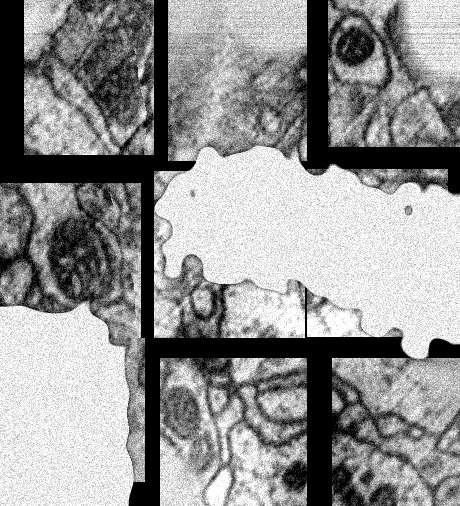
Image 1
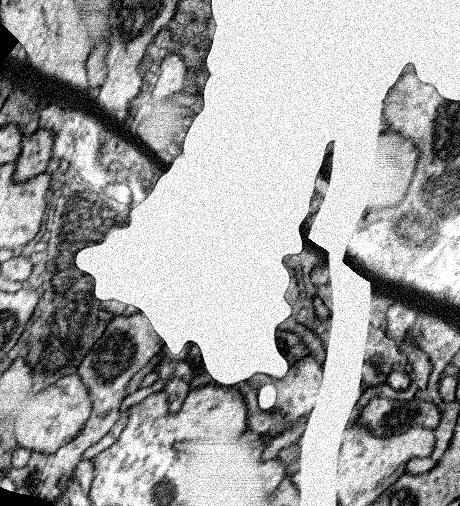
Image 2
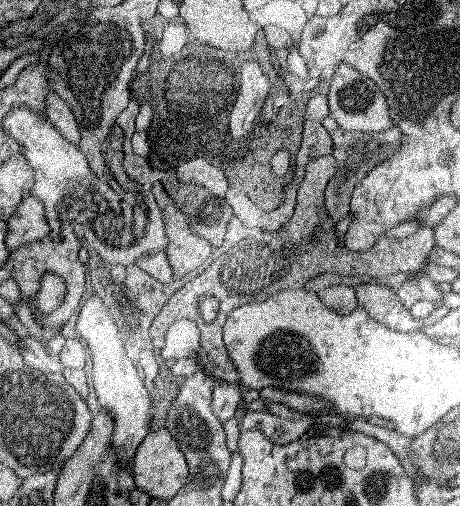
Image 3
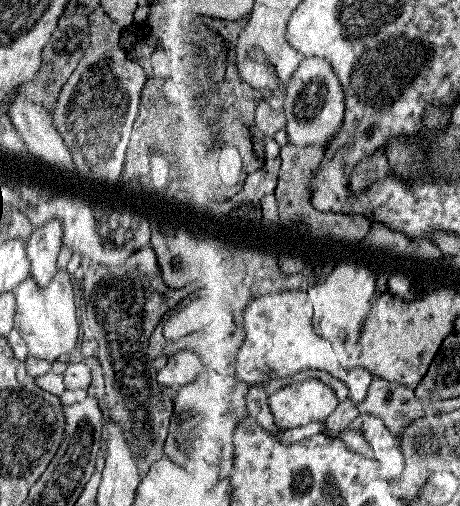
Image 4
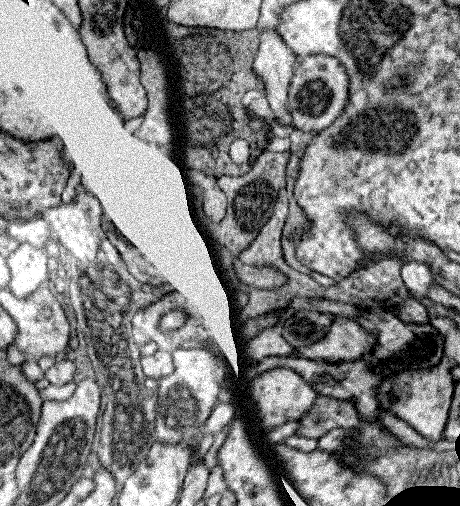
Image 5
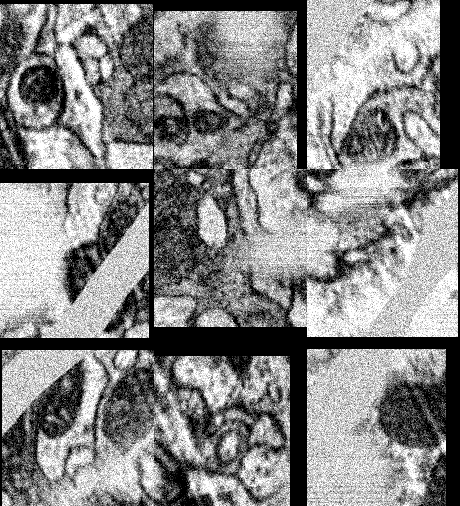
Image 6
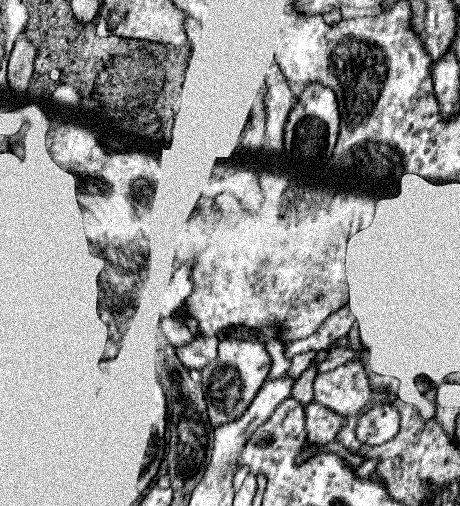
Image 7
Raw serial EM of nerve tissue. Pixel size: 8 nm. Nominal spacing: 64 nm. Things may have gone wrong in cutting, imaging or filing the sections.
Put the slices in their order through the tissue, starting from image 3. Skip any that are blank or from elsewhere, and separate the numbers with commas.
3, 1, 4, 2, 5, 6, 7

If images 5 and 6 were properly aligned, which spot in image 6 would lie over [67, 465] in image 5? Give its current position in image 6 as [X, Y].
[59, 391]

